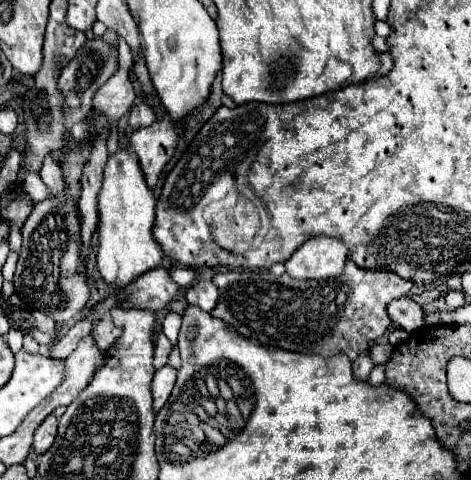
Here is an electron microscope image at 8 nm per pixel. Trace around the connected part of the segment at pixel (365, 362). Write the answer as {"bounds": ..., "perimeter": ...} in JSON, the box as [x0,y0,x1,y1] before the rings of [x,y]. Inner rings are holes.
{"bounds":[353,352,373,380],"perimeter":[[[361,352],[355,362],[353,362],[353,372],[357,376],[357,380],[367,380],[369,378],[369,372],[373,368],[373,360],[371,360],[371,354],[369,352]]]}

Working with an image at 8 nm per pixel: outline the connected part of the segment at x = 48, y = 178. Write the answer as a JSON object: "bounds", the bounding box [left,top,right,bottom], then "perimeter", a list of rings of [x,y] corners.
{"bounds":[39,160,67,196],"perimeter":[[[47,160],[43,164],[39,176],[47,184],[47,188],[49,188],[49,192],[53,196],[61,196],[67,190],[67,184],[65,184],[65,178],[63,178],[63,172],[61,172],[61,166],[55,160]]]}

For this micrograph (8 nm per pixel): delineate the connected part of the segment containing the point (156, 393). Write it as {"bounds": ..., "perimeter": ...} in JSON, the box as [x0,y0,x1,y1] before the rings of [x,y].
{"bounds":[151,364,177,410],"perimeter":[[[165,364],[163,368],[159,368],[155,372],[155,378],[153,378],[153,384],[151,384],[153,408],[155,410],[159,410],[167,402],[171,390],[175,386],[175,378],[177,378],[177,370],[173,366],[169,366],[169,364]]]}

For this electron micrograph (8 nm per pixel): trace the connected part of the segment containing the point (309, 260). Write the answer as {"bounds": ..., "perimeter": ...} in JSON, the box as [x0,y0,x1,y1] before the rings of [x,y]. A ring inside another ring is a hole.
{"bounds":[287,236,347,280],"perimeter":[[[317,236],[305,242],[287,262],[287,274],[301,280],[337,278],[347,260],[347,246],[329,236]]]}

